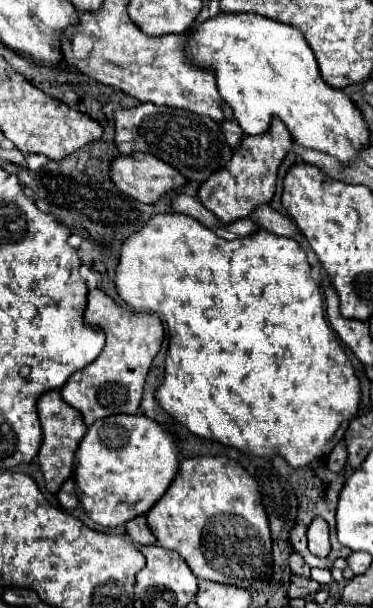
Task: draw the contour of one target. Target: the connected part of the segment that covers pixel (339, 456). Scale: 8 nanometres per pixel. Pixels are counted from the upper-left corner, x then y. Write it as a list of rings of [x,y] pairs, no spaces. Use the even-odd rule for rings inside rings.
[[[345,440],[339,442],[339,446],[329,454],[329,468],[333,472],[339,472],[341,466],[345,466],[347,462],[347,446],[345,446]]]

